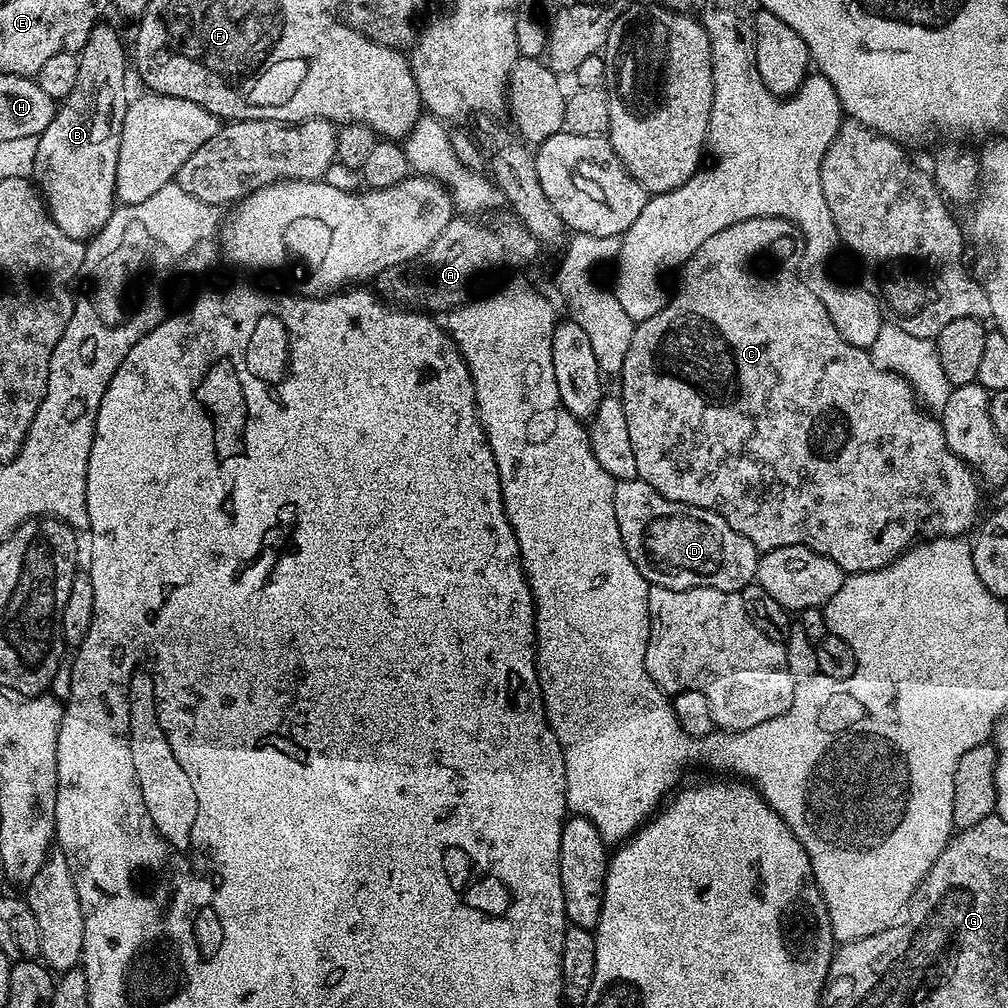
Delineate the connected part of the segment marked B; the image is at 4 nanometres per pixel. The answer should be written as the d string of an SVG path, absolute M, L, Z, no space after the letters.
M107 22L96 24L90 30L90 38L86 38L86 46L82 46L78 53L78 78L74 90L70 90L70 94L65 100L59 101L56 116L50 122L50 126L46 126L46 130L42 130L42 134L36 137L38 142L38 154L34 154L34 170L31 179L34 181L39 193L44 197L44 205L48 208L48 213L52 215L52 221L58 226L58 230L62 230L62 234L66 234L70 238L81 242L87 242L92 237L97 236L102 230L102 226L106 226L106 222L110 218L112 209L117 207L116 198L116 175L118 174L118 146L122 142L122 122L126 118L126 110L130 93L128 93L128 72L130 76L130 56L124 53L124 40L111 28Z

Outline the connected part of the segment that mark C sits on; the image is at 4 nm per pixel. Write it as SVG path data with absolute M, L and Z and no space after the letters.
M746 218L746 222L734 222L734 226L726 226L726 230L718 230L718 234L706 238L706 242L702 242L702 246L698 246L698 250L694 250L692 257L684 261L682 265L684 281L681 282L680 289L673 296L671 293L664 308L658 310L658 314L654 314L654 318L641 320L633 327L630 350L626 350L626 358L622 362L622 370L618 374L618 380L620 380L618 399L626 410L626 430L630 430L630 447L634 450L634 466L636 467L637 477L646 481L655 492L662 494L662 498L666 498L670 502L678 502L679 504L685 504L687 508L701 508L718 514L734 531L742 534L742 538L750 538L750 542L754 542L754 546L761 553L778 550L782 546L806 546L820 556L830 558L830 562L834 562L846 574L873 572L879 568L884 568L886 565L895 562L900 555L907 552L921 538L963 537L968 534L964 532L970 531L969 533L971 533L977 527L982 516L982 511L980 512L980 488L982 489L982 484L976 473L968 467L966 461L958 458L958 454L954 454L950 450L950 446L946 446L946 434L942 430L939 419L921 407L912 392L912 387L901 376L896 376L893 372L887 372L879 368L872 360L871 351L858 346L850 346L850 342L846 342L846 338L842 338L842 334L838 334L838 330L834 330L834 322L830 322L826 306L822 306L822 302L818 302L814 290L810 290L801 277L799 280L792 272L759 272L756 269L756 259L763 252L768 252L771 248L786 243L791 236L794 236L793 226L782 218Z

